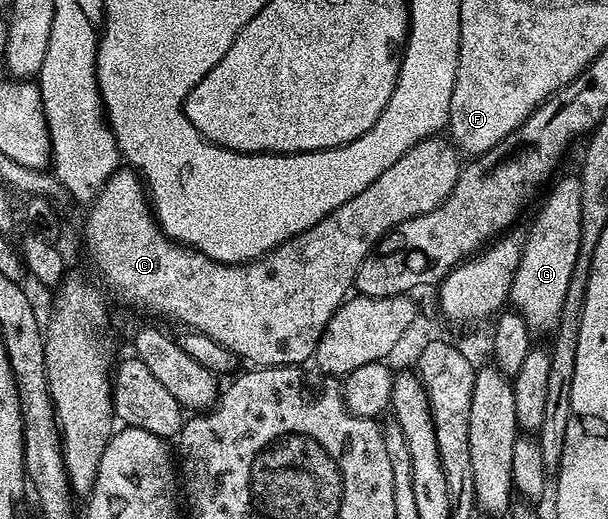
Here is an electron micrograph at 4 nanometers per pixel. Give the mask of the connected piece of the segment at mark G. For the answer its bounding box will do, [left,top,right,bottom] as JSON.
[509,174,581,333]

